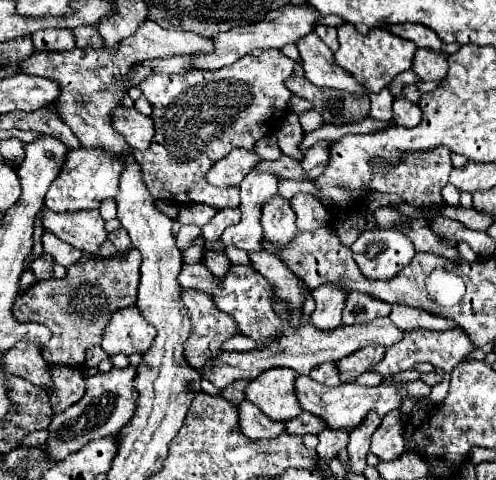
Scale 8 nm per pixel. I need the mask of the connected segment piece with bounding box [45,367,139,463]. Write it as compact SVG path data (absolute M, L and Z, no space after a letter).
M113 367L109 373L95 373L91 377L85 377L85 383L87 383L85 397L79 403L71 405L67 411L53 415L53 419L51 419L51 425L47 429L49 439L45 445L47 457L51 461L59 463L69 453L79 451L93 439L117 435L119 429L131 419L131 415L135 411L139 393L133 387L133 379L135 379L135 367L127 367L127 369Z

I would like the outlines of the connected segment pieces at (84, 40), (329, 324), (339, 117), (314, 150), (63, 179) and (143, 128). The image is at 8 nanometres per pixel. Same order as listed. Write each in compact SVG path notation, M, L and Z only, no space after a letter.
M89 25L89 27L77 27L73 29L75 33L75 39L77 39L77 45L79 47L103 47L103 37L99 35L97 27Z
M325 283L325 285L317 287L313 291L313 299L315 299L317 307L311 313L311 323L319 329L339 327L347 295L349 295L347 289L343 289L339 285L333 285L333 283Z
M291 75L285 81L287 89L315 105L315 111L323 115L327 123L353 123L369 115L369 95L367 93L349 93L339 89L315 87L305 77Z
M317 141L313 147L309 147L305 151L305 159L301 161L301 165L309 179L315 179L321 171L325 171L325 167L329 163L329 147L331 145L333 145L333 141Z
M79 147L67 153L67 159L61 167L59 177L51 183L45 195L45 207L55 213L71 213L81 209L99 209L101 201L111 197L115 199L119 193L119 175L125 167L125 161L119 155L103 151L101 147Z
M117 107L111 113L115 131L133 147L133 149L147 149L153 139L153 119L147 115L141 115L137 109Z

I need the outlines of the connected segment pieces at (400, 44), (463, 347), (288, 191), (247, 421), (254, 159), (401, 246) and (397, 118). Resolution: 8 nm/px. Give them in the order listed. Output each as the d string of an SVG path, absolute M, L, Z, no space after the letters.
M345 23L337 31L339 31L341 45L333 57L333 63L345 69L349 75L353 75L369 93L379 93L383 87L387 87L395 79L395 75L409 71L413 65L417 45L407 39L399 39L391 35L387 29L377 27L371 33L361 35L359 31L355 31L355 27L351 27L351 23Z
M417 327L417 329L405 331L403 339L387 349L383 361L379 365L375 365L373 371L387 377L387 375L393 375L393 373L413 369L415 363L427 361L433 367L441 367L445 373L451 373L453 367L459 365L465 359L465 355L469 355L473 349L475 349L473 343L467 339L467 335L463 335L463 331L459 331L459 327L447 329L447 331L431 331L431 329L419 329Z
M279 181L279 193L285 199L291 199L299 191L301 191L301 183L299 181Z
M251 401L239 405L239 429L249 439L273 439L283 433L283 423L267 419Z
M237 147L227 157L219 159L205 175L205 179L215 187L229 187L239 185L241 179L261 161L261 157L255 151L247 151L243 147Z
M393 229L363 231L351 245L351 251L363 275L369 279L391 279L391 275L397 275L415 255L413 243Z
M399 95L393 103L393 121L397 125L403 125L403 127L415 127L421 123L421 109L419 105L411 103L407 97Z

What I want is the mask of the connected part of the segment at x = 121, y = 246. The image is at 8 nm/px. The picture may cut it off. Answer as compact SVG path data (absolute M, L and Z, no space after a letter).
M119 227L119 229L113 231L113 233L109 233L107 239L117 247L117 251L128 251L129 247L131 247L129 235L127 235L127 231L125 231L123 227Z

